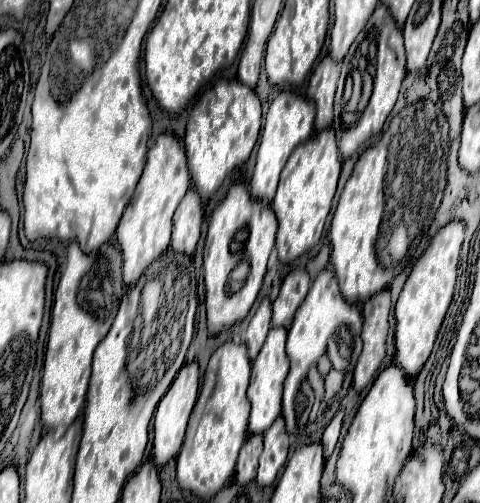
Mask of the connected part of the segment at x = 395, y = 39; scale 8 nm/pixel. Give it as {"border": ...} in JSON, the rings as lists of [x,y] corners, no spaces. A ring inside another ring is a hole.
{"border":[[[386,24],[386,28],[382,28],[382,32],[378,36],[378,56],[376,56],[376,76],[374,76],[374,92],[372,92],[372,98],[370,98],[366,110],[362,112],[360,120],[354,126],[350,126],[348,130],[342,132],[340,142],[338,142],[340,154],[344,158],[352,156],[356,152],[356,148],[360,144],[364,144],[368,138],[378,136],[382,132],[382,126],[384,126],[390,110],[396,104],[398,90],[400,90],[400,84],[402,84],[402,78],[404,76],[406,76],[406,58],[404,58],[402,30],[396,24]]]}

